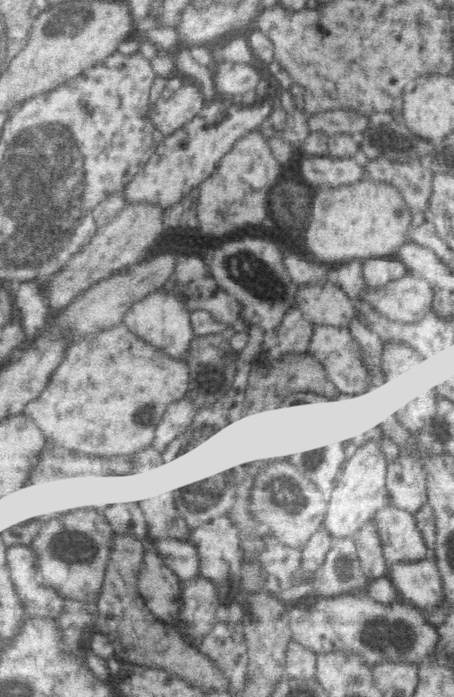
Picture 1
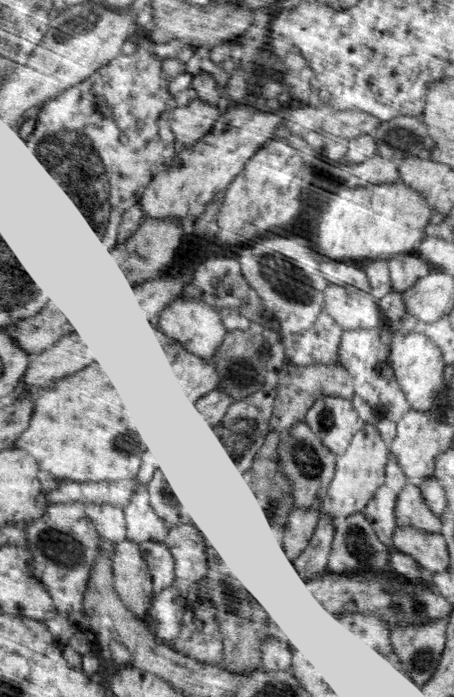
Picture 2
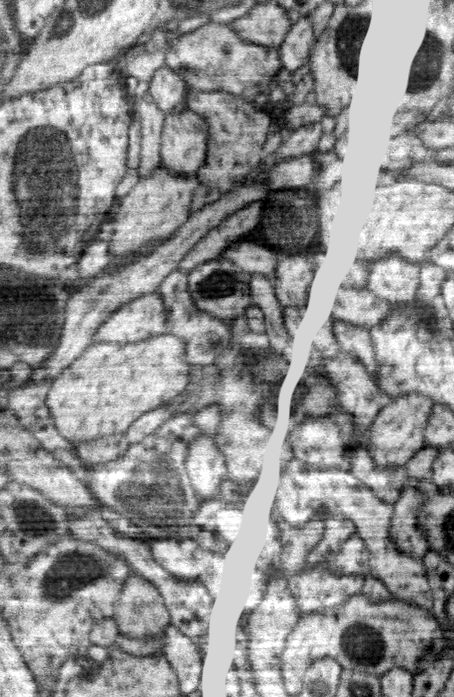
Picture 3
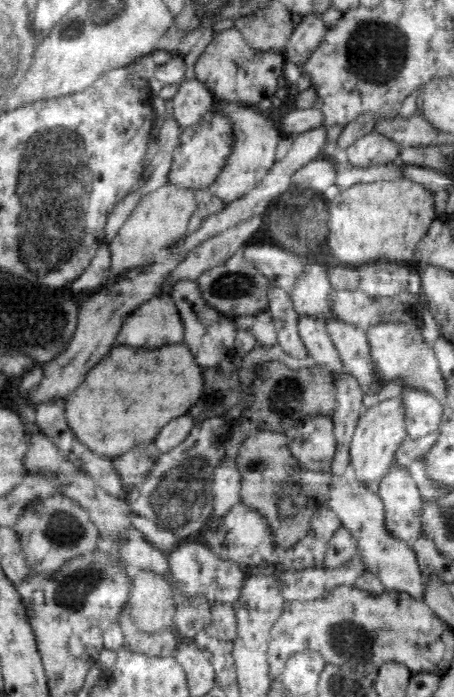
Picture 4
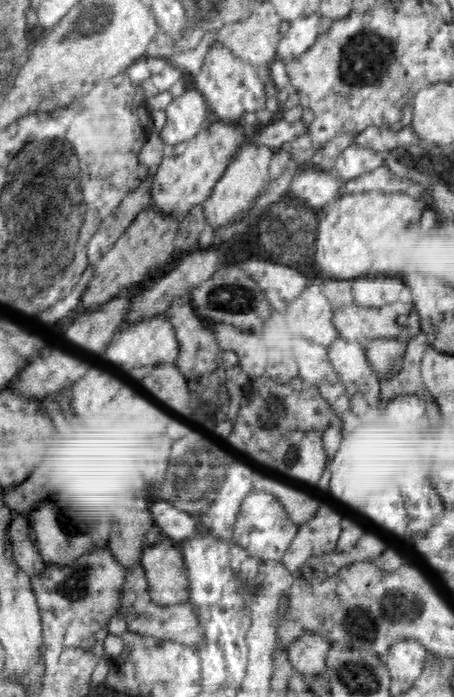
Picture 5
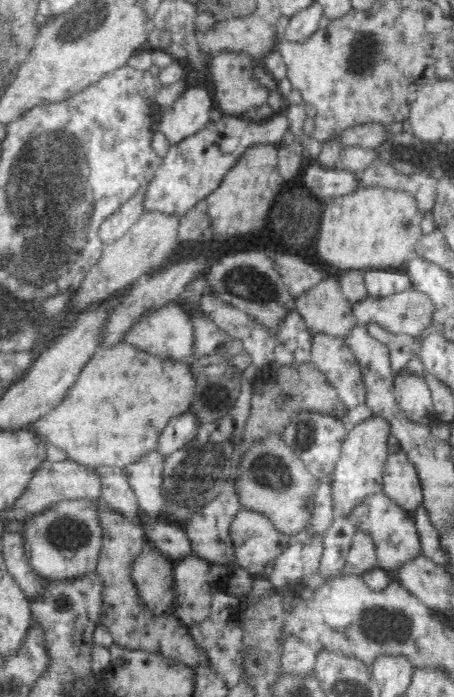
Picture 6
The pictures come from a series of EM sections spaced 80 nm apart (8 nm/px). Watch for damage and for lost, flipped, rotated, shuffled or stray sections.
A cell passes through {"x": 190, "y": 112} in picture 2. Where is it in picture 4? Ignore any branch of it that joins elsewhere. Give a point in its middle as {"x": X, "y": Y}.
{"x": 193, "y": 102}

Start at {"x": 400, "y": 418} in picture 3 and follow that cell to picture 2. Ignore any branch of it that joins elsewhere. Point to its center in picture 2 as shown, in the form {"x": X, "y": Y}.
{"x": 364, "y": 468}

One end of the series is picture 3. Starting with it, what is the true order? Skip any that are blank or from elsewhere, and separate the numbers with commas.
3, 4, 5, 6, 1, 2

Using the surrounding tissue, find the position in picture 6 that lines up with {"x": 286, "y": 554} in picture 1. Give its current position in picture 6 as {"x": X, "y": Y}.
{"x": 280, "y": 536}

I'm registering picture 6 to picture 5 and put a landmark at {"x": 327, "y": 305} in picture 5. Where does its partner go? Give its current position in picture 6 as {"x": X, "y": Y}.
{"x": 336, "y": 293}

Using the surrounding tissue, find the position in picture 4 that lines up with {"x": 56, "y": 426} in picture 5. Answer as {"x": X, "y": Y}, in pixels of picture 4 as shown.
{"x": 41, "y": 446}

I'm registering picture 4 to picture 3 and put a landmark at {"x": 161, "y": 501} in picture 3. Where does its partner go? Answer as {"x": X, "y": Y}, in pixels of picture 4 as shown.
{"x": 184, "y": 507}

